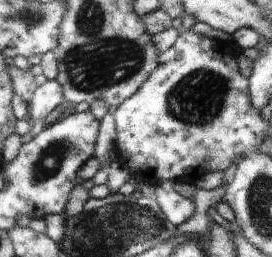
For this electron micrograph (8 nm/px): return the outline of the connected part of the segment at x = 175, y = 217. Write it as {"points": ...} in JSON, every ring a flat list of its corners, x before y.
{"points":[[173,181,155,183,156,200,166,219,175,227,186,222,195,213,192,199,180,195,174,188]]}

